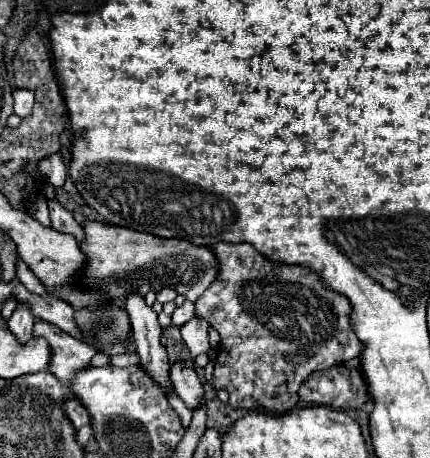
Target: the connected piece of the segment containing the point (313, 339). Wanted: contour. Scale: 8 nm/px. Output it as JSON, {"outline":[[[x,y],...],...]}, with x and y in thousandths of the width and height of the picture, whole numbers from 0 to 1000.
{"outline":[[[505,528],[491,550],[509,568],[505,611],[453,659],[453,690],[472,694],[514,734],[509,777],[500,790],[495,843],[533,856],[533,882],[565,895],[621,895],[658,904],[695,882],[695,843],[737,808],[760,808],[779,795],[830,782],[844,751],[826,742],[826,725],[812,707],[816,664],[760,633],[723,590],[705,581],[658,581],[649,572],[621,572],[588,537]]]}

